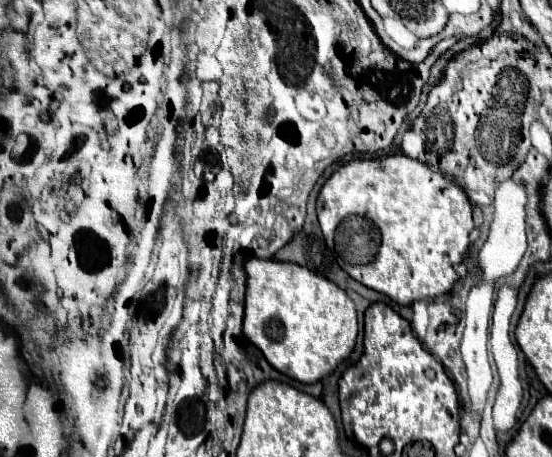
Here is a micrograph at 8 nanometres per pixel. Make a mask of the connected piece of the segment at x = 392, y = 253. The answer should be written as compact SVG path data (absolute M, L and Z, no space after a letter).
M405 155L379 157L371 161L351 161L339 167L327 179L319 193L317 215L325 237L333 237L339 223L351 215L365 217L379 229L381 245L377 259L369 265L353 267L349 275L365 287L385 293L399 305L409 305L417 299L437 299L451 291L453 283L459 279L455 267L463 261L463 253L469 247L469 233L475 227L471 217L471 205L465 191L453 179L433 173L421 161L413 161Z

